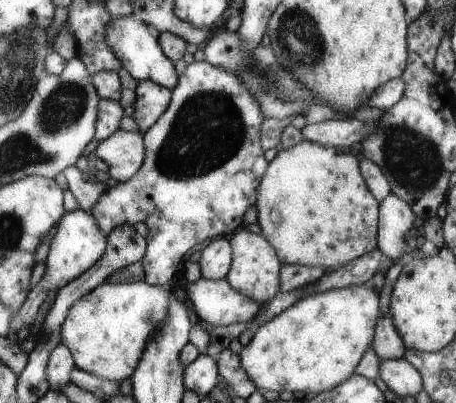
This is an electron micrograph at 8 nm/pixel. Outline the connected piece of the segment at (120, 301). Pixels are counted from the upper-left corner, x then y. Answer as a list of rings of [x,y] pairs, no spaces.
[[[145,281],[103,282],[69,309],[61,325],[61,344],[69,349],[77,368],[121,383],[135,373],[147,343],[165,325],[170,303],[171,293],[163,286],[147,285]]]

